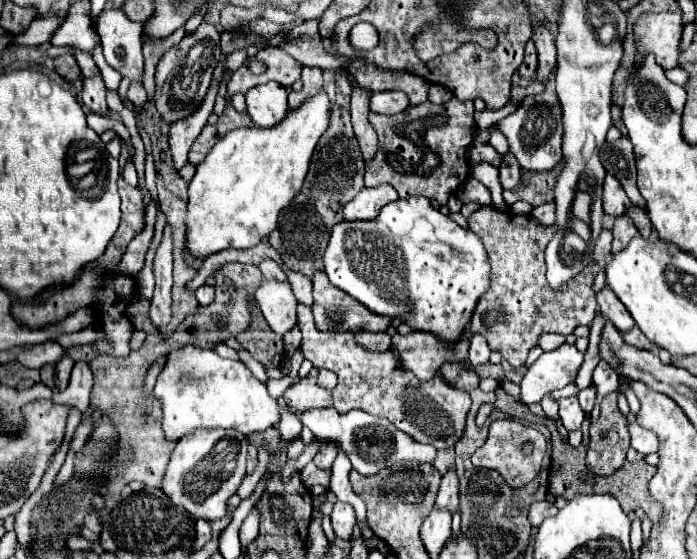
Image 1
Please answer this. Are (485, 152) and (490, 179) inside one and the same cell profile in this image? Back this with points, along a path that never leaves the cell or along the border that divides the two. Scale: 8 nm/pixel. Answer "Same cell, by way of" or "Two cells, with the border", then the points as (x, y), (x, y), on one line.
Two cells, with the border (471, 166), (481, 162), (488, 162), (489, 164), (494, 164), (495, 166), (499, 167)

